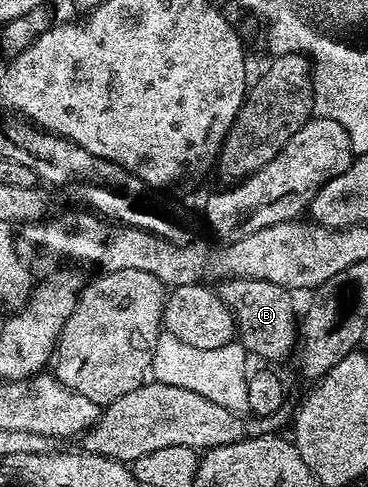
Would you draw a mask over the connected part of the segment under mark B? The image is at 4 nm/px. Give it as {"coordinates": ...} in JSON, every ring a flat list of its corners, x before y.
{"coordinates":[[229,278,218,283,219,295,235,315,237,323,237,338,246,348,248,355,268,358,271,362,279,362,291,354,291,349,297,346,297,314,295,318,295,302,292,291,283,286,273,284,269,280,253,278]]}

